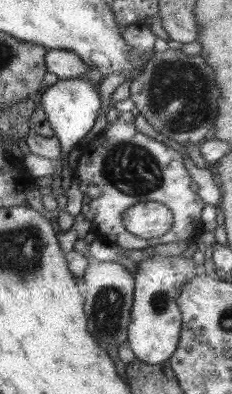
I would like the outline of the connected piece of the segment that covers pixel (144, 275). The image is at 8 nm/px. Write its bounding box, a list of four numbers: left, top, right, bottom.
[127,254,202,366]

